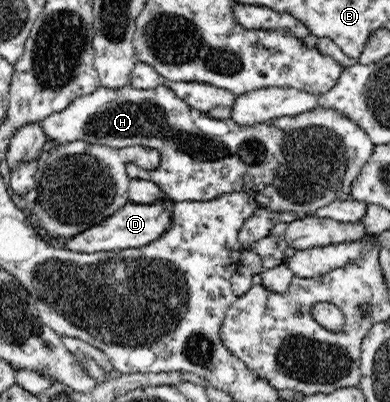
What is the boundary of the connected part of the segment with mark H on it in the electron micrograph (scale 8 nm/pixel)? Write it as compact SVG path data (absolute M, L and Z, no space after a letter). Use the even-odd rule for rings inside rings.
M100 85L93 94L74 99L65 110L52 114L41 122L44 135L50 142L66 144L75 141L98 143L117 149L130 146L147 146L160 153L160 166L156 170L143 170L130 163L127 174L131 179L149 180L160 189L165 198L174 201L206 201L230 194L244 192L262 208L272 212L295 212L298 219L310 217L318 208L342 198L346 200L351 184L361 169L372 159L374 146L368 134L354 120L332 108L316 108L303 114L275 118L274 121L255 126L240 126L232 118L214 119L210 114L194 110L184 100L174 95L167 86L152 90L136 90L126 85L109 89Z

